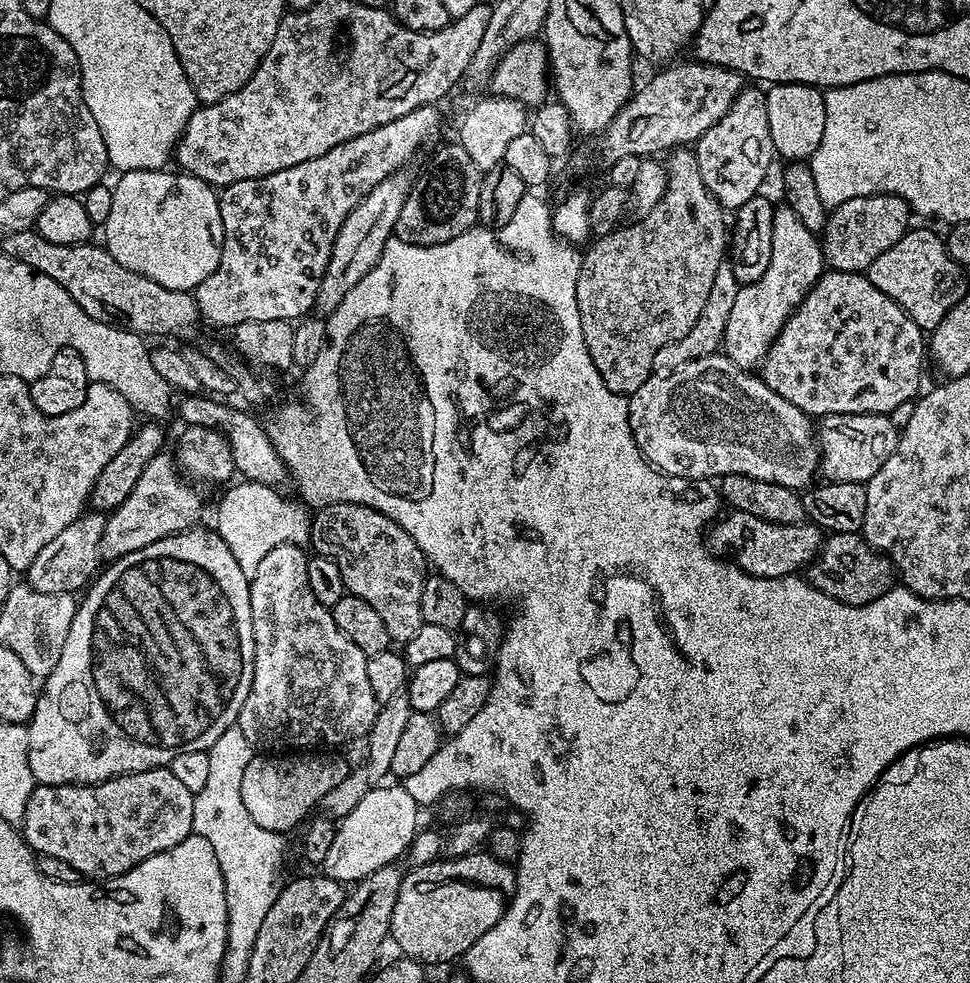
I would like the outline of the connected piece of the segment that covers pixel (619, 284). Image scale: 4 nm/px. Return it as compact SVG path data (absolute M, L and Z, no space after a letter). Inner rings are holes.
M688 146L671 149L666 156L666 167L666 194L662 194L654 210L610 234L596 236L583 249L584 257L579 257L576 269L576 314L582 318L584 349L590 354L600 380L606 382L610 391L621 394L636 392L653 375L654 354L662 346L678 342L678 338L686 338L694 330L706 298L717 287L716 275L730 246L730 224L727 219L724 221L725 209L706 190L702 174L698 174L695 151Z

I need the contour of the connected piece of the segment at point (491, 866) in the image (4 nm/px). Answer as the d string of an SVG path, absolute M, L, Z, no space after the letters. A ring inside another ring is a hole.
M471 852L462 858L430 862L426 866L405 871L404 881L398 890L398 902L394 902L394 914L390 918L390 940L396 943L403 955L418 960L425 966L459 961L502 918L516 892L516 868L494 858L491 852Z

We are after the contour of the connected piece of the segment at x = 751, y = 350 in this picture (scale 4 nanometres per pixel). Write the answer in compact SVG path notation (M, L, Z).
M790 207L776 208L773 241L770 245L770 266L766 266L766 274L762 274L758 282L739 285L732 292L730 318L726 318L723 355L745 370L755 369L755 364L756 367L763 365L764 355L778 338L782 326L826 271L821 241L806 228Z

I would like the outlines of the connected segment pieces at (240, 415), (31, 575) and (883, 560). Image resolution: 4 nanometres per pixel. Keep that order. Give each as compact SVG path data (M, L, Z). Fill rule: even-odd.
M188 394L179 401L178 412L184 419L185 425L201 424L207 429L221 431L228 440L231 454L234 457L234 464L237 473L249 482L266 484L270 487L280 486L284 480L287 481L287 463L281 458L273 443L270 442L268 431L265 425L260 424L252 415L232 408L212 396L204 394Z
M90 510L81 514L74 522L70 522L70 526L66 526L66 530L62 530L62 534L58 534L58 538L53 538L40 551L38 558L30 562L26 583L34 590L38 590L38 594L66 594L67 592L76 594L87 589L102 564L100 539L104 533L105 519L105 513Z
M834 532L825 539L816 559L807 565L806 579L833 601L850 606L866 606L889 595L893 591L897 575L891 559L885 553L869 546L860 532Z

